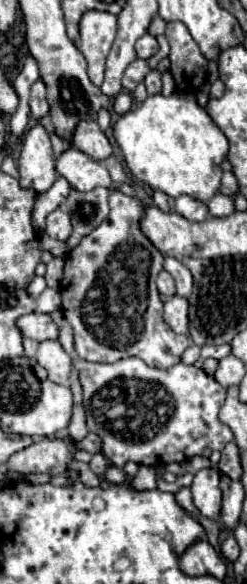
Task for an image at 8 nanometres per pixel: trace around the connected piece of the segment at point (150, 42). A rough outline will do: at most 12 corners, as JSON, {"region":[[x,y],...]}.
{"region":[[149,33],[139,37],[135,51],[139,59],[149,59],[159,51],[157,39]]}

